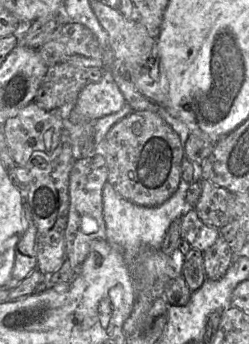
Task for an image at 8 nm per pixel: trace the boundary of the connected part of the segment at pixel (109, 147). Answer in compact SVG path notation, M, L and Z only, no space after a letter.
M132 111L117 121L99 144L84 149L102 154L108 169L107 182L134 204L159 206L178 190L184 145L178 133L156 112Z

